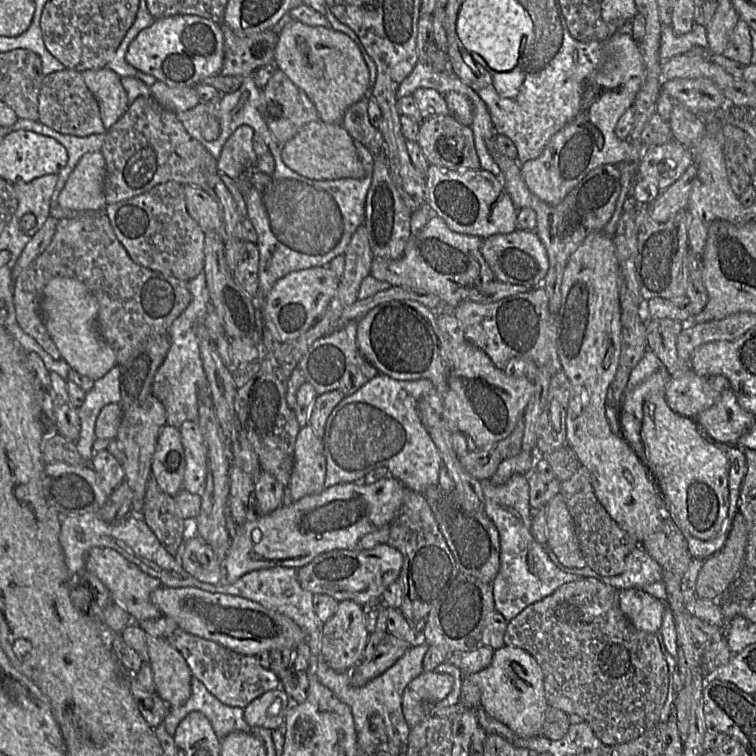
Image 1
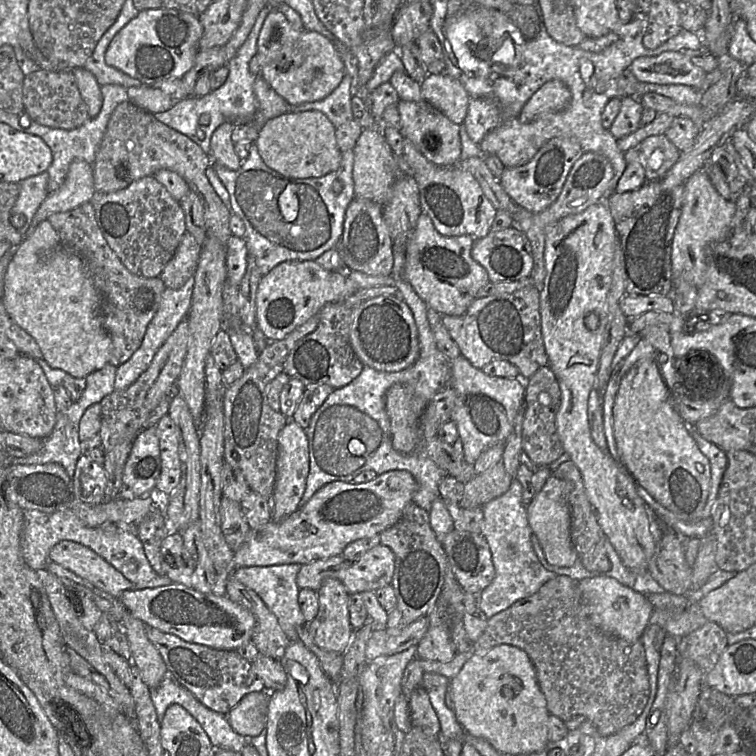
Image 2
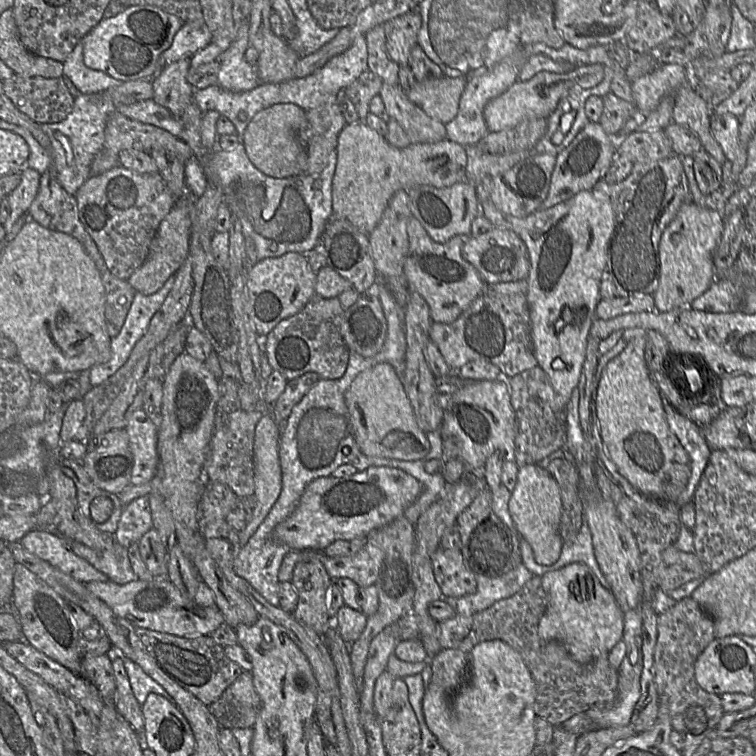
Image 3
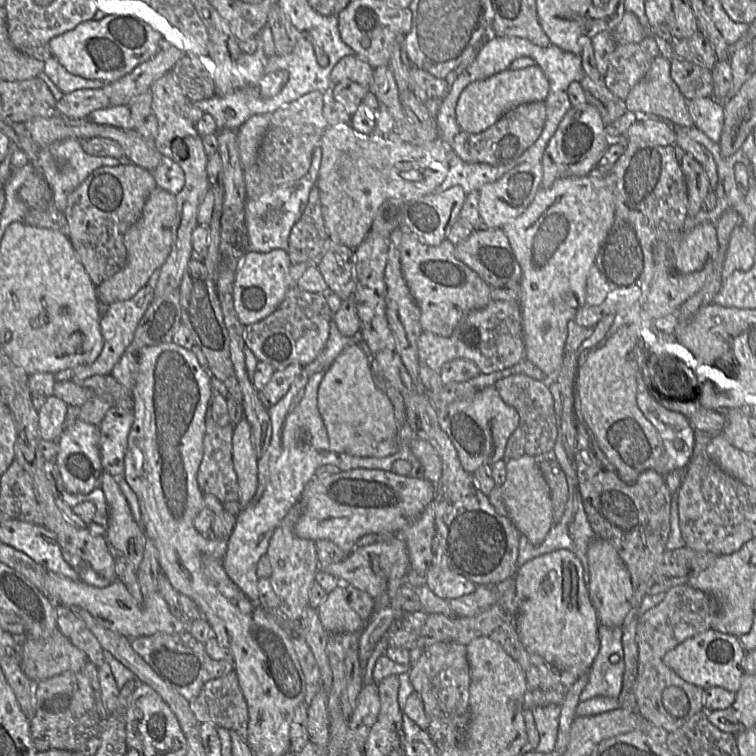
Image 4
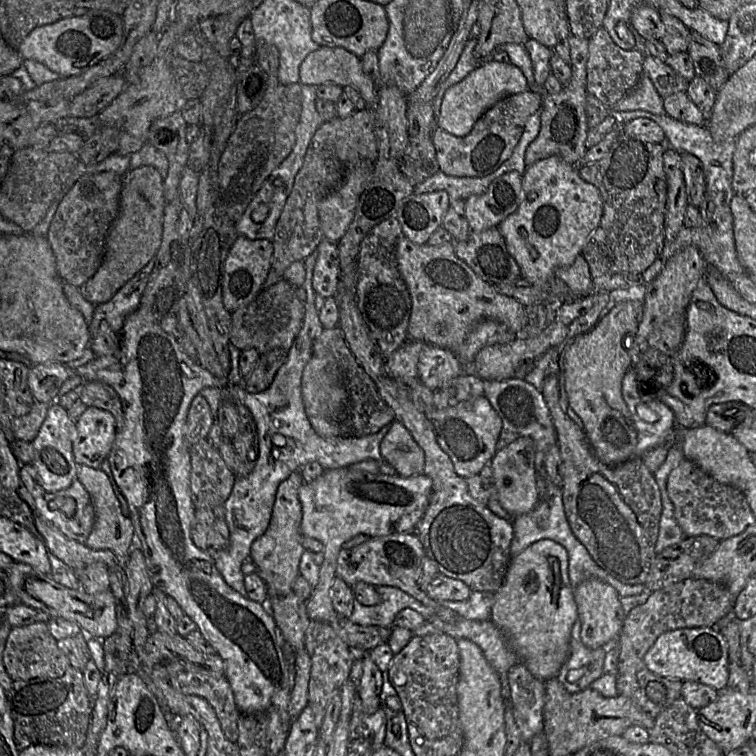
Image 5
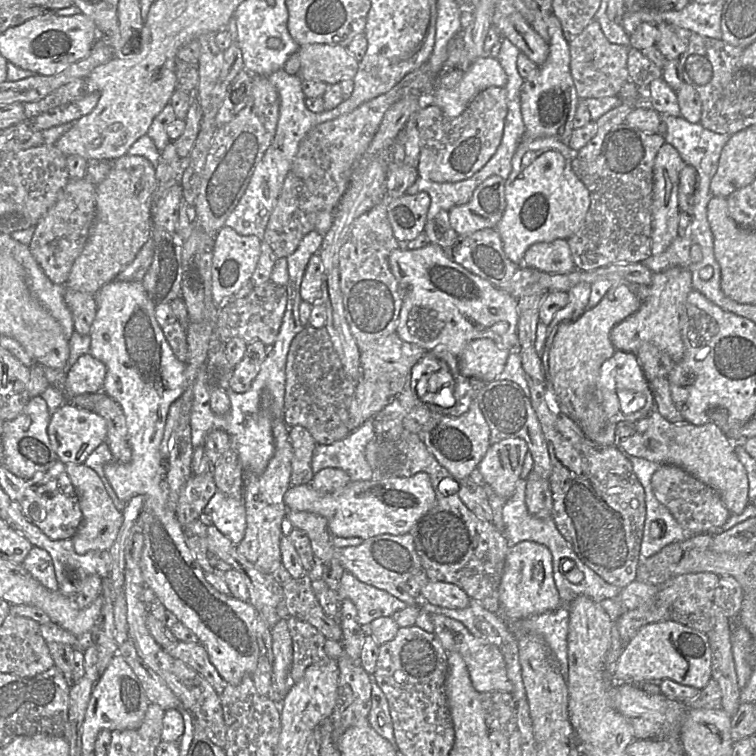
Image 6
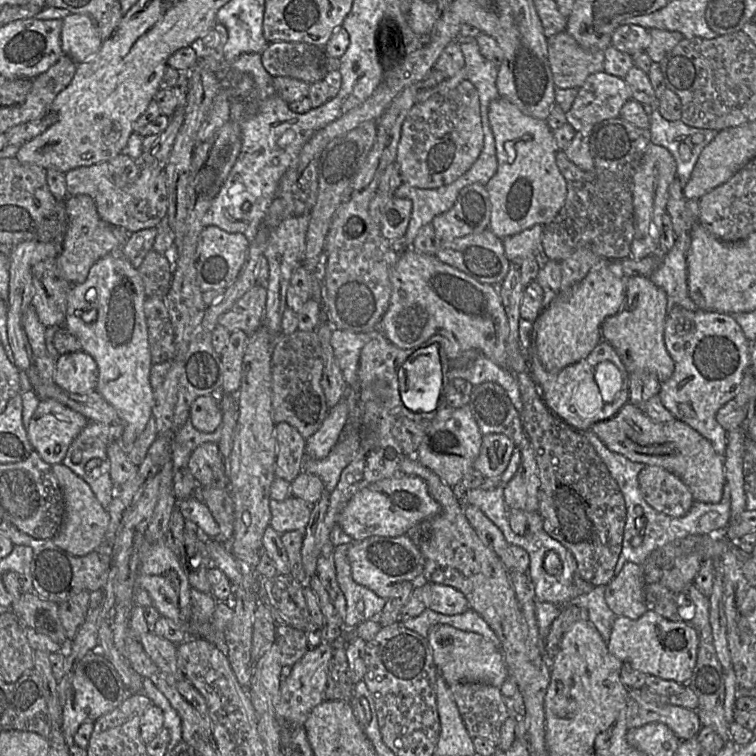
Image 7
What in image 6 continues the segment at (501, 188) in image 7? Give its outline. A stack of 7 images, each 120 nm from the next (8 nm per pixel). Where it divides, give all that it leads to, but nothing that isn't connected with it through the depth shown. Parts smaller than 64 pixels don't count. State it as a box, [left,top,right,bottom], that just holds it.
[495,137,590,264]

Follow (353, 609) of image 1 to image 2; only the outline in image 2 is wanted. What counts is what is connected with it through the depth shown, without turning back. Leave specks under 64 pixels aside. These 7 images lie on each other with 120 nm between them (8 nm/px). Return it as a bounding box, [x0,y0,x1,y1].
[305,578,357,654]

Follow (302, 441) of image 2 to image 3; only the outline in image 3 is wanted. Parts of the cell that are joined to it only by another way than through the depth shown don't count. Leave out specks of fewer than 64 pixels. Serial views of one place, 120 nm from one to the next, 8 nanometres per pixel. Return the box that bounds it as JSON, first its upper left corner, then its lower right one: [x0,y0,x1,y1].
[239,414,282,544]

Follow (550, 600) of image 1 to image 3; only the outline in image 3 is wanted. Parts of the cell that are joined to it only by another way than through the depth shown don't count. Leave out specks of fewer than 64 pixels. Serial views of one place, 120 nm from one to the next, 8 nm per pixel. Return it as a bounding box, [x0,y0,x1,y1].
[435,576,618,726]

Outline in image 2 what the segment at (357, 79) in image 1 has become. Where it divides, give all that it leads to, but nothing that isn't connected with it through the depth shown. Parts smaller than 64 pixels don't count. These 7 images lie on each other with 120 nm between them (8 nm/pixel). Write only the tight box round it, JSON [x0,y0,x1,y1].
[257,7,346,103]

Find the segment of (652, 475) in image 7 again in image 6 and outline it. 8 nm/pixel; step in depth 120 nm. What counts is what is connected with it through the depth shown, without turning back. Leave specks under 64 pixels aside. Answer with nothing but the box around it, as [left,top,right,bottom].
[651,465,732,534]

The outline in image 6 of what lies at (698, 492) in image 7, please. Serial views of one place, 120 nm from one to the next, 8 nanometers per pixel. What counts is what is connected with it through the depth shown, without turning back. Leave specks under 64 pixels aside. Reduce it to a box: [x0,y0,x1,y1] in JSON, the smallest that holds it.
[615,411,750,514]

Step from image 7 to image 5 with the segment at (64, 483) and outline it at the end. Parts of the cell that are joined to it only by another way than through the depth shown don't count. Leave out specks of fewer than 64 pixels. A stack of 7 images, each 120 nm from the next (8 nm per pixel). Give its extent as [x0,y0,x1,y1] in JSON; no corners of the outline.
[77,465,136,561]

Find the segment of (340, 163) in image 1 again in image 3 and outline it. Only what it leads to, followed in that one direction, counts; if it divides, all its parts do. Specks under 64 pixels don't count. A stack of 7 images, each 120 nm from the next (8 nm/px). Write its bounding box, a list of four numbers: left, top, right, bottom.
[241,104,307,178]

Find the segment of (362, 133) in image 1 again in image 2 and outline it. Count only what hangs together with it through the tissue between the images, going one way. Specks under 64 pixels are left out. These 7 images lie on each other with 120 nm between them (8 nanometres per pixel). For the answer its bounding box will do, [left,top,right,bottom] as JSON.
[290,75,356,127]

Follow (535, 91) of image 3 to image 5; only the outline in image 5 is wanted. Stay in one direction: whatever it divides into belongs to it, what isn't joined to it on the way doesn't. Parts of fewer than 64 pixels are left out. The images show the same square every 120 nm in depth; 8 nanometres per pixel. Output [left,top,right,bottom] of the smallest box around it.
[438,58,530,136]

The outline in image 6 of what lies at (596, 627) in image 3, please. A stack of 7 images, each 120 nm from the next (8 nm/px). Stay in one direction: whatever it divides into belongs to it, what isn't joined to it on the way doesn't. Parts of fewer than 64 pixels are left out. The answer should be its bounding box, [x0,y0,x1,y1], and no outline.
[498,541,564,620]

